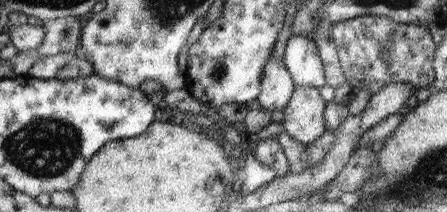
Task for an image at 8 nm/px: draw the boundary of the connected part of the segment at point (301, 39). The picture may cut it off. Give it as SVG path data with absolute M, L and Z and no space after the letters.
M304 33L290 36L286 43L283 64L296 86L321 88L327 83L317 45Z

